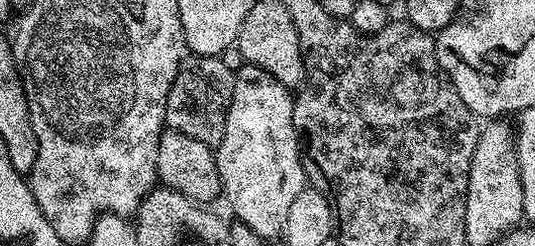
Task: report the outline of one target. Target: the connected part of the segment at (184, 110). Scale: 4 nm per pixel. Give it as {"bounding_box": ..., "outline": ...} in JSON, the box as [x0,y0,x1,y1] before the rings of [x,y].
{"bounding_box":[165,56,235,148],"outline":[[[193,56],[182,61],[181,68],[167,92],[165,124],[168,129],[183,132],[183,136],[191,136],[191,140],[199,140],[211,148],[220,144],[227,124],[235,77],[234,67],[229,67],[225,60],[221,56]]]}

